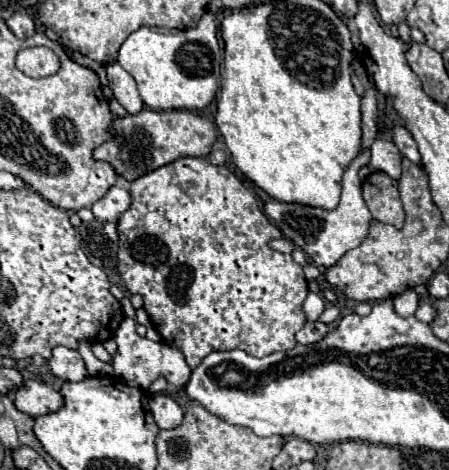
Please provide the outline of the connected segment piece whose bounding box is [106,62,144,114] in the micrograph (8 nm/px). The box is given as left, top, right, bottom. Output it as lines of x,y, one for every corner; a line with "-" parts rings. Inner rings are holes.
118,62
114,64
108,64
106,66
106,74
108,74
108,80
110,80
110,86
112,86
112,92
114,92
114,98
130,112
130,114
136,114
144,108
144,102
138,94
138,88
136,88
136,82
132,80
132,76
120,68

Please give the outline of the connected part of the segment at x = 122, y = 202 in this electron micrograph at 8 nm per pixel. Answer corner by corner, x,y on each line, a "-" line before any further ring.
112,186
108,190
108,194
104,198
100,198
94,206
92,206
92,214
96,216
98,222
106,224
106,222
118,222
120,216
130,208
132,204
132,196
126,188
120,186

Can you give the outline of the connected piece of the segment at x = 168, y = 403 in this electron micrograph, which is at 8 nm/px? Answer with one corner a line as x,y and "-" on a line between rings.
164,392
150,396
150,412
154,416
156,426
162,430
170,430
170,428
180,426
182,418
184,418
184,412
178,406
178,402

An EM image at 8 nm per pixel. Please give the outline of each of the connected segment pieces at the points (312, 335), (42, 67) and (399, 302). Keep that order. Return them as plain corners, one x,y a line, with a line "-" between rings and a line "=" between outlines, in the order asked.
316,320
316,322
306,322
306,326
296,334
296,340
304,346
320,342
328,334
328,324
=
32,46
18,52
16,68
30,78
42,78
42,76
56,74
60,68
60,60
50,48
=
406,290
394,298
394,312
398,316
412,316
418,308
418,296
414,290

